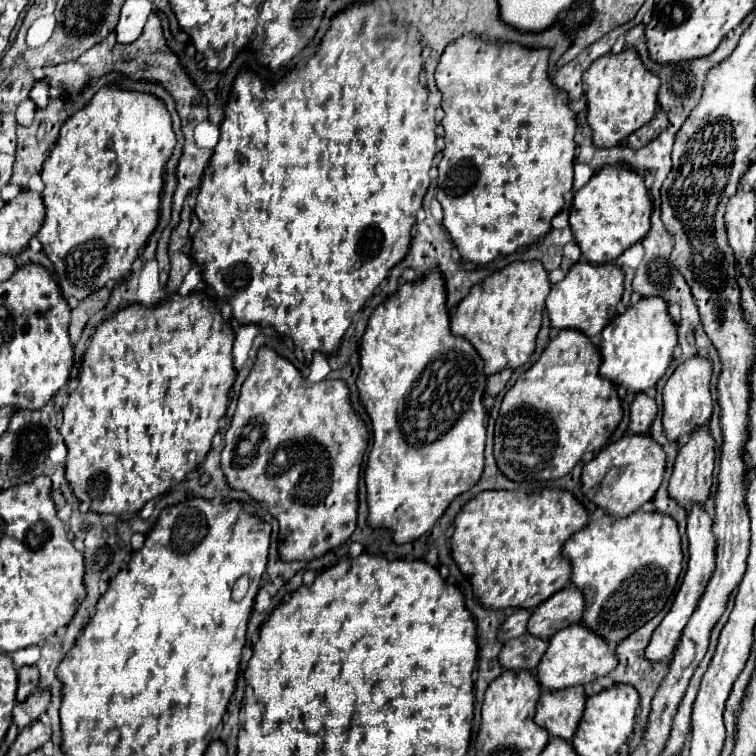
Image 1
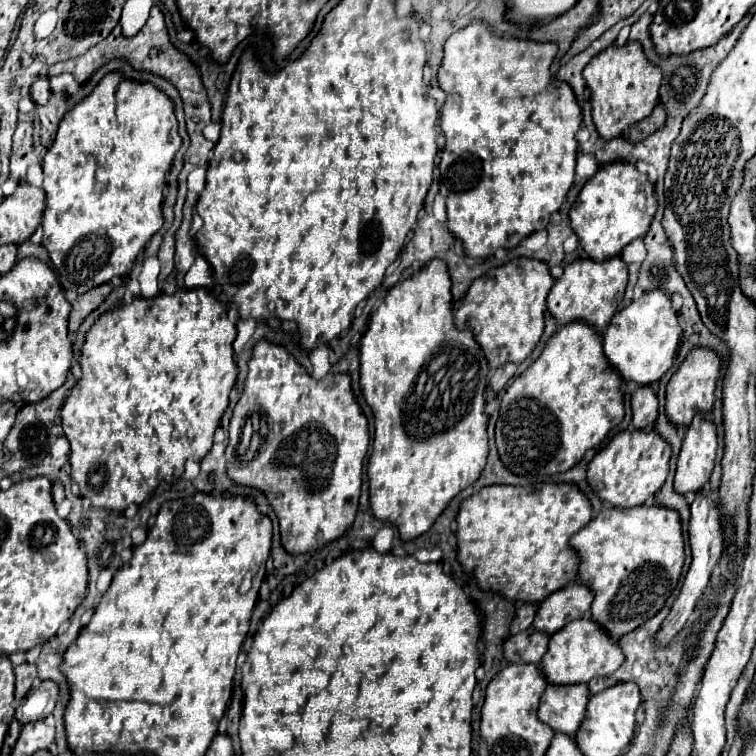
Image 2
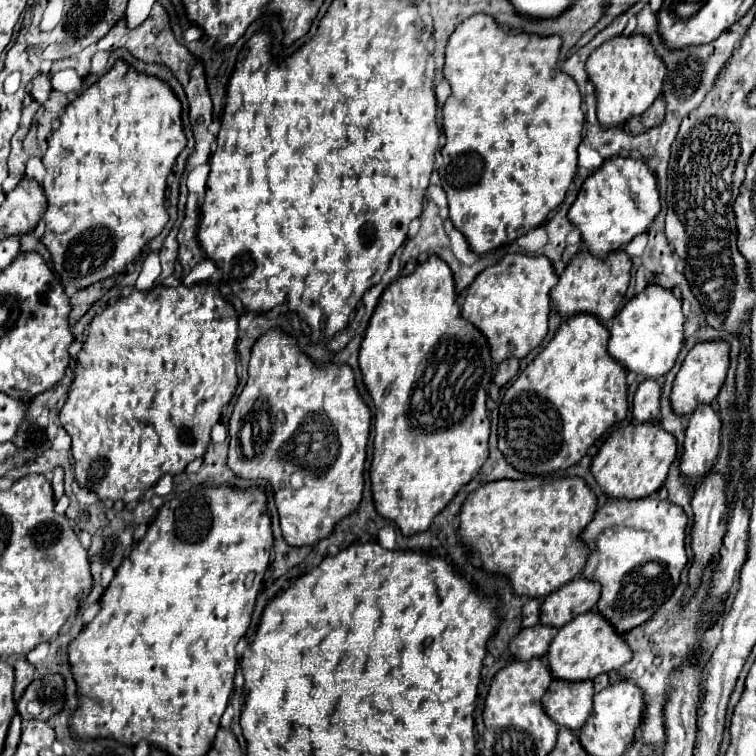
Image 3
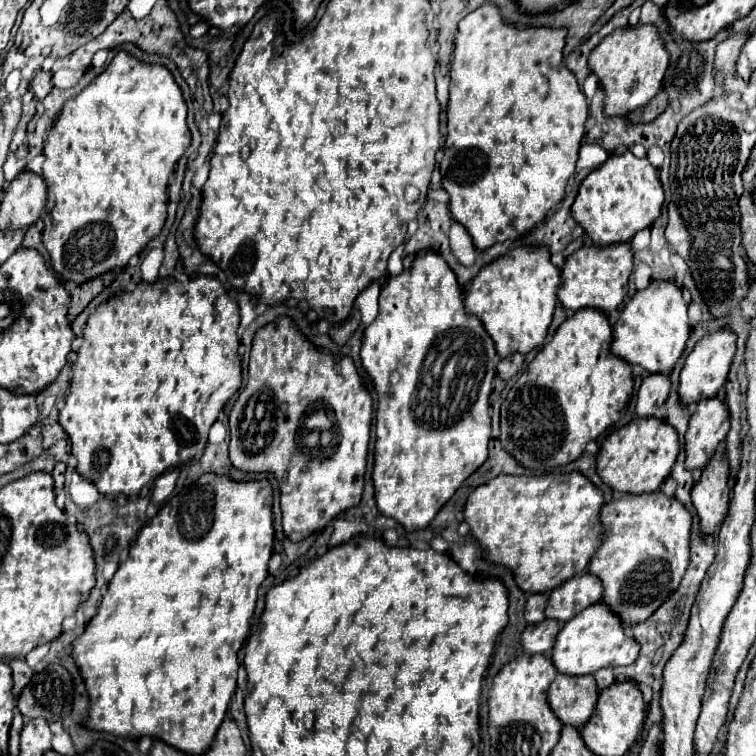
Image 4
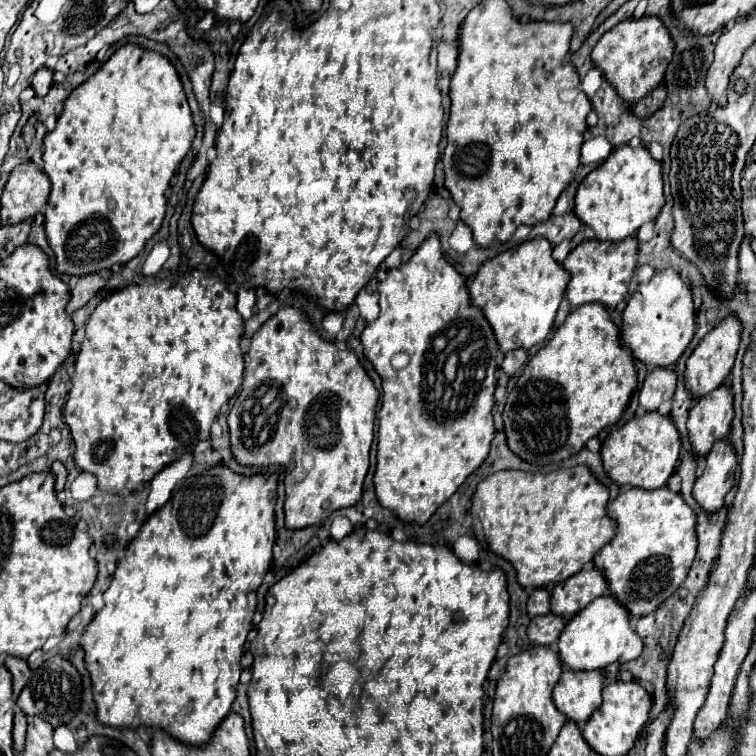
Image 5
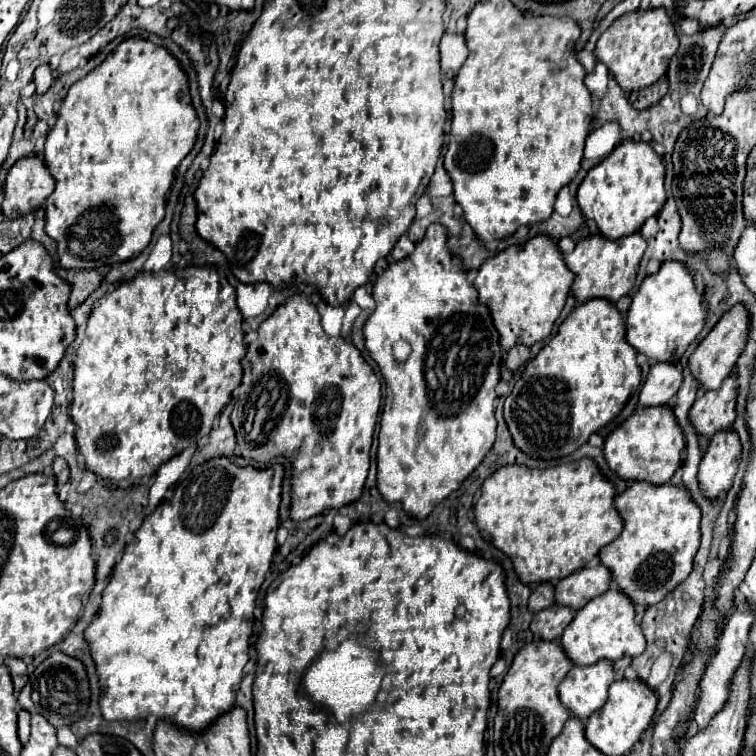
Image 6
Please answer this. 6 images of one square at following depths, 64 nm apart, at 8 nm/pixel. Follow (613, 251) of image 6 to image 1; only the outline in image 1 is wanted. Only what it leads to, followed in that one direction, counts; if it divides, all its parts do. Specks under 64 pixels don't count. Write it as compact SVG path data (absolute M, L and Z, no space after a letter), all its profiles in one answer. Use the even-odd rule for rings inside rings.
M580 260L572 264L566 278L552 286L546 298L546 310L552 328L576 328L590 338L598 338L602 328L616 316L616 304L622 298L624 272L616 264L590 264Z

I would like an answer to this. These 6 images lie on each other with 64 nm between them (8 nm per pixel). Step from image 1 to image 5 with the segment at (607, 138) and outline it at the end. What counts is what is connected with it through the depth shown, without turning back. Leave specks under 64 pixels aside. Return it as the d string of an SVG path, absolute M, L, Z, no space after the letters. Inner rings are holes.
M658 16L626 18L620 26L614 26L600 38L600 42L592 50L592 62L594 66L604 70L606 80L616 86L622 100L634 104L644 98L646 92L656 88L664 78L666 66L672 60L672 50L672 36Z

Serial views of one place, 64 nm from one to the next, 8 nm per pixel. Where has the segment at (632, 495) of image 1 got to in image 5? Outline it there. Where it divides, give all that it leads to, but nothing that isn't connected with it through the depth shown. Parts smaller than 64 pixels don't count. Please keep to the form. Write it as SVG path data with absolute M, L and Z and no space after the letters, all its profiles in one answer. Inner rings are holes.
M644 412L642 416L632 418L626 426L614 430L602 442L602 464L604 470L620 486L640 486L646 490L660 488L674 474L680 458L680 434L672 426L672 418L662 416L660 412Z

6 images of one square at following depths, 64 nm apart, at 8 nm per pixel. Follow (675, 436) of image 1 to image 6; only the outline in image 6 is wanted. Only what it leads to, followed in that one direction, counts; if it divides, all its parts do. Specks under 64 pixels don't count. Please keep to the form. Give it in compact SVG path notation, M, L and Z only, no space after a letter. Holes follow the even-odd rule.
M736 304L732 306L724 316L722 320L710 330L710 334L698 344L698 348L694 350L694 354L690 356L688 360L688 366L690 366L690 372L696 380L700 380L702 388L704 390L716 390L722 380L732 372L738 356L742 354L742 350L746 348L746 342L748 342L748 334L750 334L750 326L752 324L752 318L750 318L750 312L744 304Z

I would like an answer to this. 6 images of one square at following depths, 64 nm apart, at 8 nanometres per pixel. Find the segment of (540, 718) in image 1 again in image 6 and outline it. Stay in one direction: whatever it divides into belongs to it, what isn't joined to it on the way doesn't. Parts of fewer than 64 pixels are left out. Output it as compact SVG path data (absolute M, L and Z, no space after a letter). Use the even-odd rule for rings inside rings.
M600 660L592 666L574 666L558 688L562 704L580 720L600 710L608 700L608 688L614 682L614 664Z

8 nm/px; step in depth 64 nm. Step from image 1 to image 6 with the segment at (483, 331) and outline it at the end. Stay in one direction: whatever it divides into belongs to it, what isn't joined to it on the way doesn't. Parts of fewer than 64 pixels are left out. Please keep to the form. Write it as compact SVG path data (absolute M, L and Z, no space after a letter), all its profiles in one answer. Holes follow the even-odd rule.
M538 234L524 244L508 246L486 258L478 270L474 288L480 294L480 302L492 312L494 326L500 334L500 346L510 350L518 344L532 346L552 332L554 322L566 304L572 282L574 274L568 270L558 242L552 242L546 234Z

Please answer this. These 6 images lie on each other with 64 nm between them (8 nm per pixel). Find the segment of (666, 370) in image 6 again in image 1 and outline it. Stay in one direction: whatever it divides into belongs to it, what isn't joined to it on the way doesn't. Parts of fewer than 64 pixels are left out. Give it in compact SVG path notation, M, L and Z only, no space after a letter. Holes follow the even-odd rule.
M640 392L634 396L630 404L630 430L636 434L646 434L650 430L652 420L656 418L656 402L648 394Z

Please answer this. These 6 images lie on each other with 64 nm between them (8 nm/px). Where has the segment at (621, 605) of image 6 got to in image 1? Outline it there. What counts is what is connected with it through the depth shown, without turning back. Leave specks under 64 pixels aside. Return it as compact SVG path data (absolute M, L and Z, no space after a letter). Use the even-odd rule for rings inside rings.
M580 622L556 632L548 640L548 644L550 646L544 658L536 666L538 680L544 690L562 690L562 688L570 688L576 684L588 684L600 676L610 674L616 668L616 654L608 648L606 642L600 642L600 638L592 634L592 630L584 630Z

